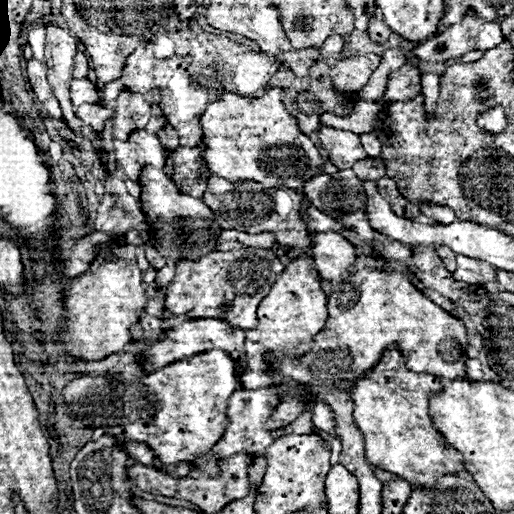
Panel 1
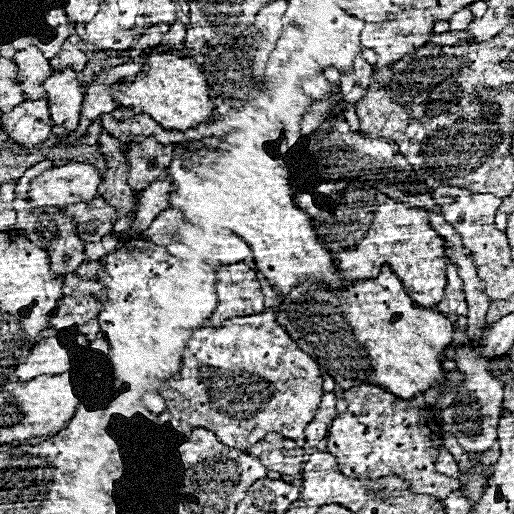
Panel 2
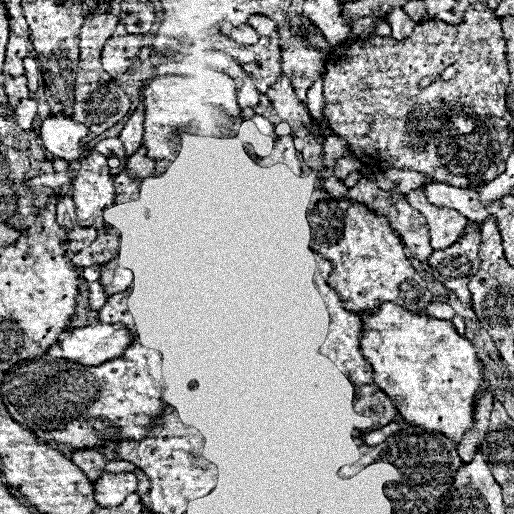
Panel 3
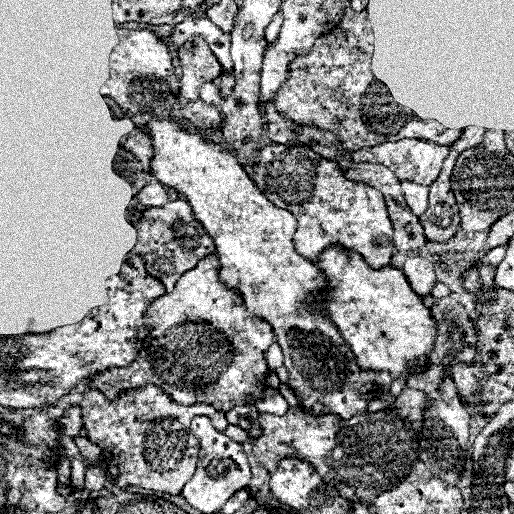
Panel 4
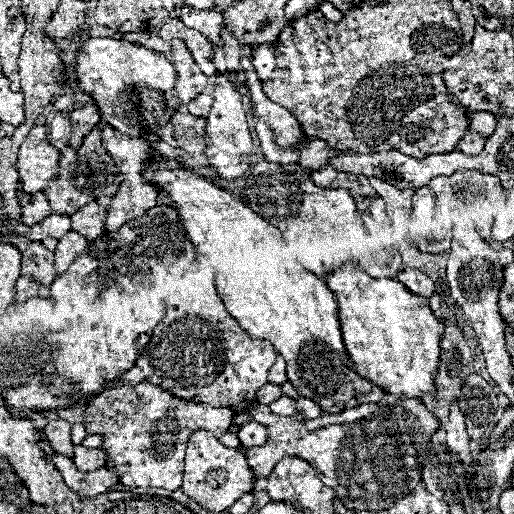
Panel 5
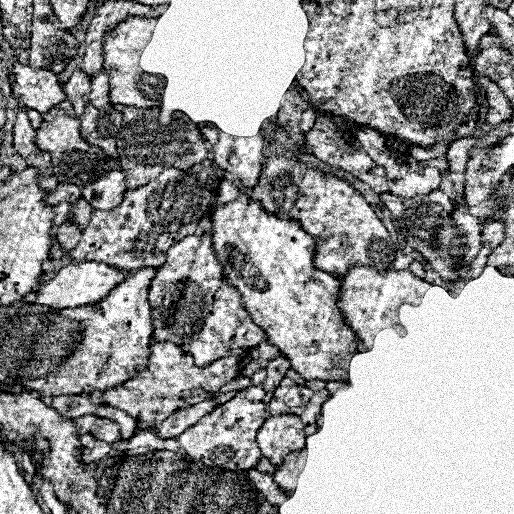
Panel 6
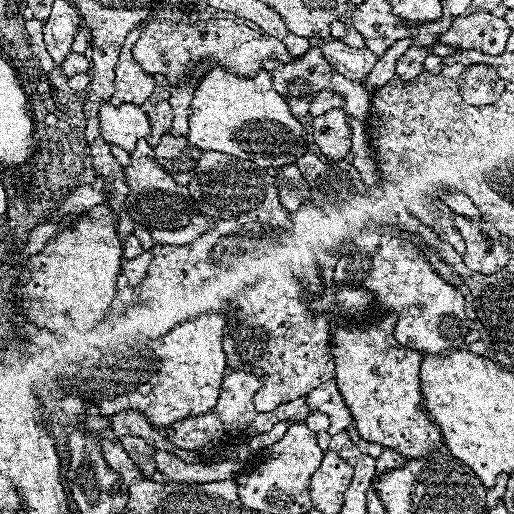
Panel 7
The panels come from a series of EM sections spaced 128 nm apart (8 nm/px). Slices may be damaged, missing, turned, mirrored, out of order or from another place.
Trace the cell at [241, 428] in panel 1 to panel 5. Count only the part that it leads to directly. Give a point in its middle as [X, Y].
[141, 426]

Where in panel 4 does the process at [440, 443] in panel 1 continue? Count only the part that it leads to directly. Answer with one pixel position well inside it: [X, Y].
[254, 240]

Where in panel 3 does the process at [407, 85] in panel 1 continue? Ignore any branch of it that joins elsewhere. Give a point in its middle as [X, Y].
[365, 28]

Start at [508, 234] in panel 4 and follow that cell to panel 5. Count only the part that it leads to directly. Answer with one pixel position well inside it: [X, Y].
[509, 222]

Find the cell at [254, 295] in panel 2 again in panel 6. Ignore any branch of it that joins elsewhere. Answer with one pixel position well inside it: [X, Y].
[138, 234]

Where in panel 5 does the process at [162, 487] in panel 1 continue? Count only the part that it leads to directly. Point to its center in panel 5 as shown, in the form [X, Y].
[86, 483]

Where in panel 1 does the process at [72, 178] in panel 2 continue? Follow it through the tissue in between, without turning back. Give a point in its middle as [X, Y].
[187, 224]

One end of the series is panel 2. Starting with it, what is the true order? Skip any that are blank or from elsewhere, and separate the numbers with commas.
2, 4, 5, 3, 6, 7, 1

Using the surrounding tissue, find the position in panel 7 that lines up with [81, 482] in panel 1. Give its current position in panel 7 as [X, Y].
[76, 445]

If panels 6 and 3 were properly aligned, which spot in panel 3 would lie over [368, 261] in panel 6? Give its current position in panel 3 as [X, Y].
[404, 313]

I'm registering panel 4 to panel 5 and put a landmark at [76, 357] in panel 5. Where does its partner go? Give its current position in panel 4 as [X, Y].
[79, 353]

